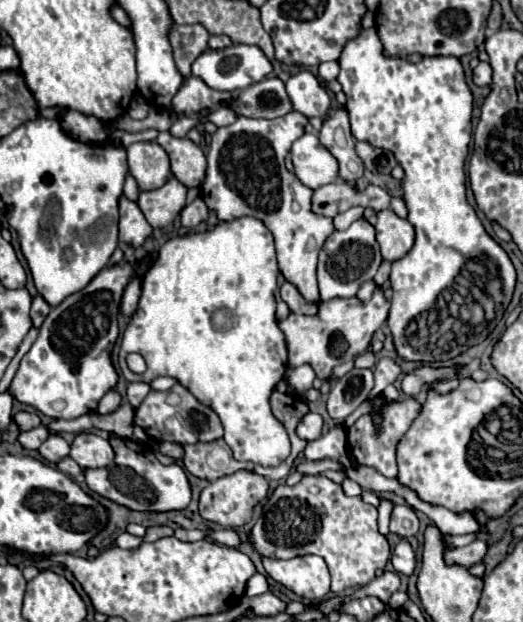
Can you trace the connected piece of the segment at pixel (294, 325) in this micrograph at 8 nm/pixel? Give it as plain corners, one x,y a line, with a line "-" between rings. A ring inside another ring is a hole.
377,288
369,302
361,302
359,298
333,298
327,302
319,302
319,312
315,316
299,316
289,314
279,322
281,332
285,334
287,350
289,350
289,366
309,364
319,378
329,378
333,366
353,360
361,354
377,328
387,320
389,302
383,296
383,290

